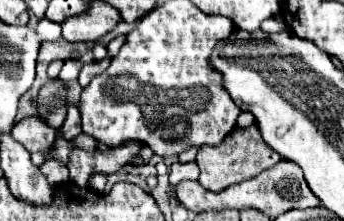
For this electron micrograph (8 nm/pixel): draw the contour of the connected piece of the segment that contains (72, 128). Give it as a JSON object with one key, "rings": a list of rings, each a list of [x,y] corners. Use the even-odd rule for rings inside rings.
{"rings":[[[69,105],[67,107],[67,119],[61,127],[61,133],[67,137],[67,139],[73,139],[77,137],[81,131],[81,113],[79,113],[79,107],[77,105]]]}

